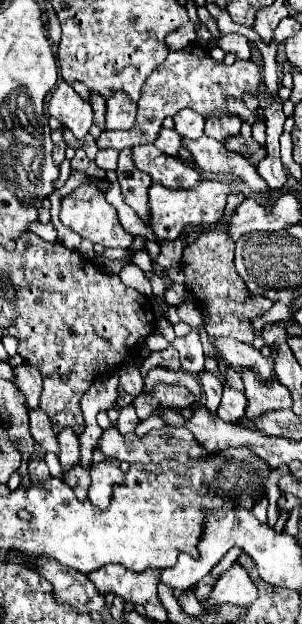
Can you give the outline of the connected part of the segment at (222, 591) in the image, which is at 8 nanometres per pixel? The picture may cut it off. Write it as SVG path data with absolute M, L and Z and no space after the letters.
M234 563L216 581L212 595L208 599L208 605L218 607L224 603L230 603L230 605L238 605L238 607L248 607L250 603L256 601L256 597L258 597L258 589L252 583L250 575L246 573L246 569L242 565Z

